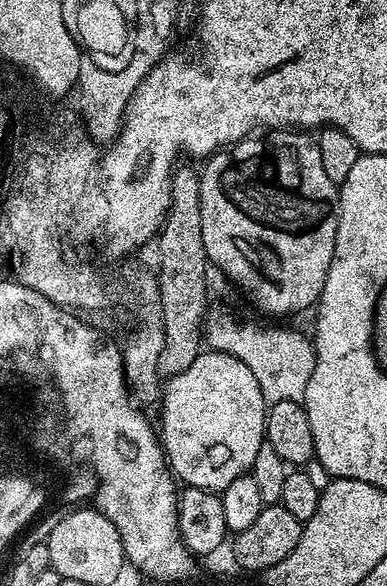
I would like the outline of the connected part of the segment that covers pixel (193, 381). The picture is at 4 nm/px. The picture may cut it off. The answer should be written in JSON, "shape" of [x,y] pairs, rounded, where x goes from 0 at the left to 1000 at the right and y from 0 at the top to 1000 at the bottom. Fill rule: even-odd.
{"shape":[[[566,597],[514,602],[486,628],[434,645],[419,669],[416,696],[413,753],[429,787],[463,824],[571,840],[599,826],[599,819],[628,814],[656,797],[661,771],[672,771],[687,753],[693,688],[651,635],[633,621],[620,621],[610,608],[571,604]]]}

